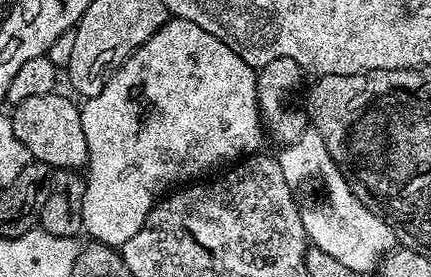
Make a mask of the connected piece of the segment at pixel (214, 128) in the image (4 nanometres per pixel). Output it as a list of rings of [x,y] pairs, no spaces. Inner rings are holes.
[[[172,16],[168,19],[141,48],[131,53],[127,62],[111,76],[109,83],[101,91],[101,95],[88,97],[82,102],[79,111],[81,131],[85,131],[85,143],[87,144],[87,164],[85,166],[87,190],[83,200],[83,233],[91,236],[88,238],[100,245],[122,247],[125,243],[129,243],[129,239],[133,239],[133,235],[137,235],[137,231],[141,231],[149,211],[154,207],[155,202],[160,200],[161,195],[192,179],[202,178],[207,175],[202,175],[202,173],[207,173],[210,169],[220,168],[219,170],[222,170],[224,167],[234,166],[248,155],[254,154],[258,150],[255,148],[262,143],[263,139],[265,141],[265,128],[263,118],[259,113],[255,77],[256,70],[249,63],[245,63],[245,59],[241,59],[237,51],[233,51],[221,39],[217,39],[217,35],[209,35],[209,31],[197,27],[197,23],[189,23],[180,17]]]

